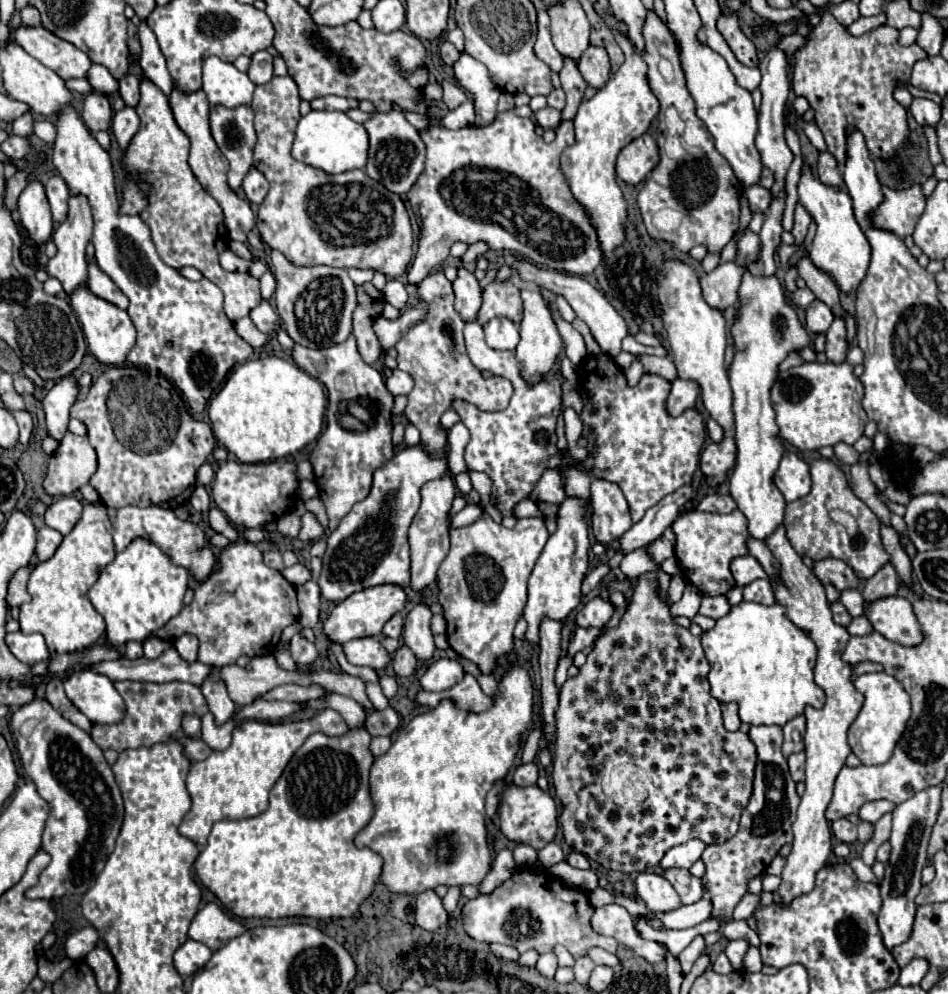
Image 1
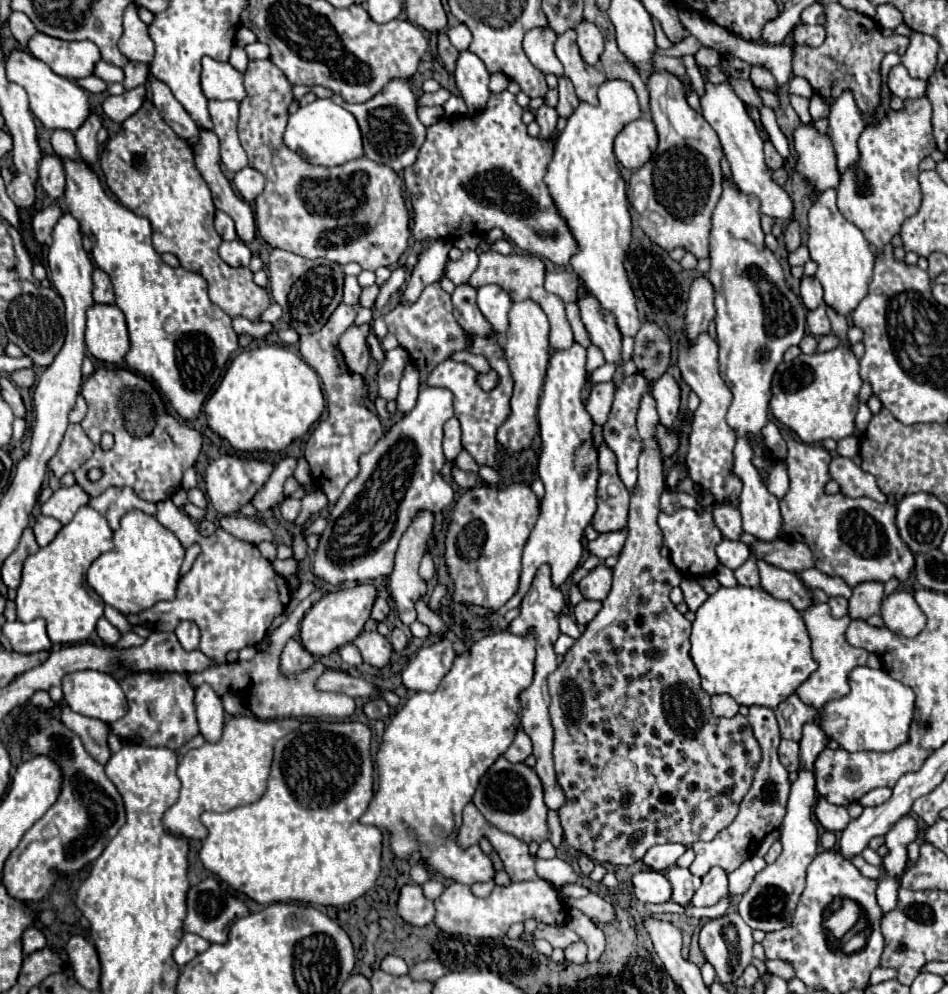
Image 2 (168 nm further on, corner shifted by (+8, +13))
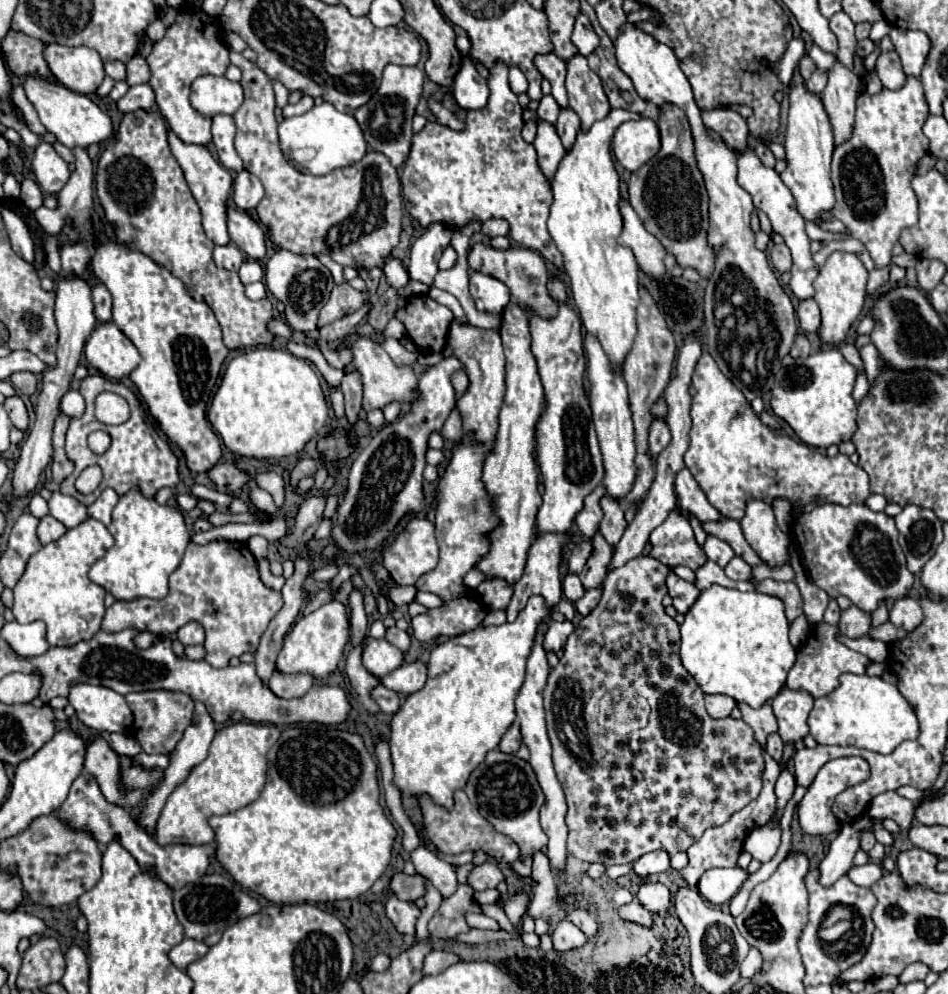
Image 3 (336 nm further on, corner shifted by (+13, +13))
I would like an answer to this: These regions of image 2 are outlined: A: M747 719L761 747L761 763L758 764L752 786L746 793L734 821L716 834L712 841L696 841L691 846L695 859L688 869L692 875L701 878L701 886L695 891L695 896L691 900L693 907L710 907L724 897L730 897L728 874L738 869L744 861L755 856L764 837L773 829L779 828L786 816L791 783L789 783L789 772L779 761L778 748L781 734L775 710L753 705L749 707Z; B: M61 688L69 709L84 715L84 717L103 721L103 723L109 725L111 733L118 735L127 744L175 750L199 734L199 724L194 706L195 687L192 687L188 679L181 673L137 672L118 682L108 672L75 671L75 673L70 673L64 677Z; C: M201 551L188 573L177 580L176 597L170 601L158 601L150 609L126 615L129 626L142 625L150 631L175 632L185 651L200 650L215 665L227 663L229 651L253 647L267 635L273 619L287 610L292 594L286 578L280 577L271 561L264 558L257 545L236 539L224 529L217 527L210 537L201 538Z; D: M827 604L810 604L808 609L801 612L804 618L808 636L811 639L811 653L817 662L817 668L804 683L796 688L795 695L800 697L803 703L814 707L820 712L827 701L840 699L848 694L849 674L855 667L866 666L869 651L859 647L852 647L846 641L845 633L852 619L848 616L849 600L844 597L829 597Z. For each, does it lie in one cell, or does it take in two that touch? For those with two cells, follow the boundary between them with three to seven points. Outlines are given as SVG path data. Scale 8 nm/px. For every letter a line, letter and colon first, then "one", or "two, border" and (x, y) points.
A: two, border (727, 874), (719, 866), (714, 865), (701, 878)
B: two, border (119, 682), (119, 687), (126, 699), (128, 708), (121, 717), (109, 726)
C: two, border (175, 631), (175, 628), (183, 620), (191, 620), (199, 628), (199, 649)
D: two, border (827, 603), (830, 613), (834, 617), (846, 614)

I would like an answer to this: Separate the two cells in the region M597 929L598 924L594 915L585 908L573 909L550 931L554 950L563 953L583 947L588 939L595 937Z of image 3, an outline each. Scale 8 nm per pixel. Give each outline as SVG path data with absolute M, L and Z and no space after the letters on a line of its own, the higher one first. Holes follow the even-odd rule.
M585 908L573 909L566 914L567 921L579 927L583 933L591 939L595 937L598 929L598 924L594 915L590 914Z
M564 918L559 925L551 929L550 937L552 938L554 950L559 951L559 953L583 947L588 941L585 933L579 927L573 925L573 923L567 921L567 918Z

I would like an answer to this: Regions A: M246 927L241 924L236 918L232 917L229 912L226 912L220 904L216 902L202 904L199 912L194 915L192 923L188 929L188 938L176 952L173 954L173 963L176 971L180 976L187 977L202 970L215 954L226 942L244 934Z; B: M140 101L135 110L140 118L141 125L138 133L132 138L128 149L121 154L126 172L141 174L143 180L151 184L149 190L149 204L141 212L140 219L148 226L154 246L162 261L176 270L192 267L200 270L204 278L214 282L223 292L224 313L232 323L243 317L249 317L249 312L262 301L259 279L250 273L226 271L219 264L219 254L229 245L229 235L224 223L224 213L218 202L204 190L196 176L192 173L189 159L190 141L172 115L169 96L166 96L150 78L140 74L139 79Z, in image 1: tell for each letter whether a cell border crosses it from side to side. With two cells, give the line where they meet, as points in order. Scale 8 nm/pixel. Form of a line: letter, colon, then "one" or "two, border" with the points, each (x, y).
A: two, border (188, 937), (203, 943), (213, 954)
B: one

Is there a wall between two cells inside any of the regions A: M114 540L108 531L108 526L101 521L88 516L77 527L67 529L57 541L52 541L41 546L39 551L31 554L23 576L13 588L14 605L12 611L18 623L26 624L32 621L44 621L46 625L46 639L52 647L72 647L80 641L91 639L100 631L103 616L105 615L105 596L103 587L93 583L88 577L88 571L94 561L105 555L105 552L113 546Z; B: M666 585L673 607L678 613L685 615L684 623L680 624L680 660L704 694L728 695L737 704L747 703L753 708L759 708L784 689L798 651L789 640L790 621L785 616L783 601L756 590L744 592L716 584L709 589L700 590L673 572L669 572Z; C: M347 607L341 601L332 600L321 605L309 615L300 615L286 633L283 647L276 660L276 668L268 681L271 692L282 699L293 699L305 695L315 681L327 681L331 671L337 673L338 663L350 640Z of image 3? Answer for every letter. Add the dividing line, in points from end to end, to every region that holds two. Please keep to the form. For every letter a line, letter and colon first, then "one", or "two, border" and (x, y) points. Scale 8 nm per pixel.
A: one
B: two, border (702, 590), (694, 603), (683, 613)
C: two, border (276, 668), (282, 672), (308, 672), (315, 680)

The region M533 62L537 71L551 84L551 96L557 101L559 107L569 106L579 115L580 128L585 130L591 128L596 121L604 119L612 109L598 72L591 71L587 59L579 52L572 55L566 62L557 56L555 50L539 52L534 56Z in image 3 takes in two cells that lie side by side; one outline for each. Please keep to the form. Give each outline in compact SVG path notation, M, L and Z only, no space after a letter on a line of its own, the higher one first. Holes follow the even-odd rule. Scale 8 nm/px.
M555 50L537 53L533 62L537 71L551 84L551 96L557 101L559 107L568 107L568 94L565 87L566 62L557 56Z
M576 53L566 61L565 87L568 106L579 115L580 128L589 129L612 109L598 72L591 71L587 59Z

